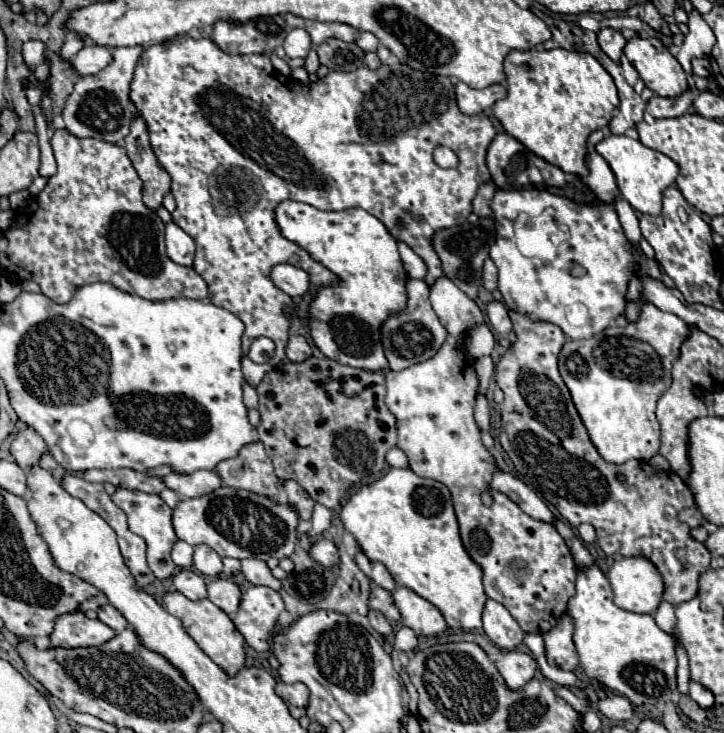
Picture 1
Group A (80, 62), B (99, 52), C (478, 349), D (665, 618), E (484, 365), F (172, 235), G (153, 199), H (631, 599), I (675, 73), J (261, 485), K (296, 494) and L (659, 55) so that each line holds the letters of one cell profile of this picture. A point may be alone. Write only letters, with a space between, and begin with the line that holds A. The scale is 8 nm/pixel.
A B
C
D
E
F
G
H
I L
J
K

